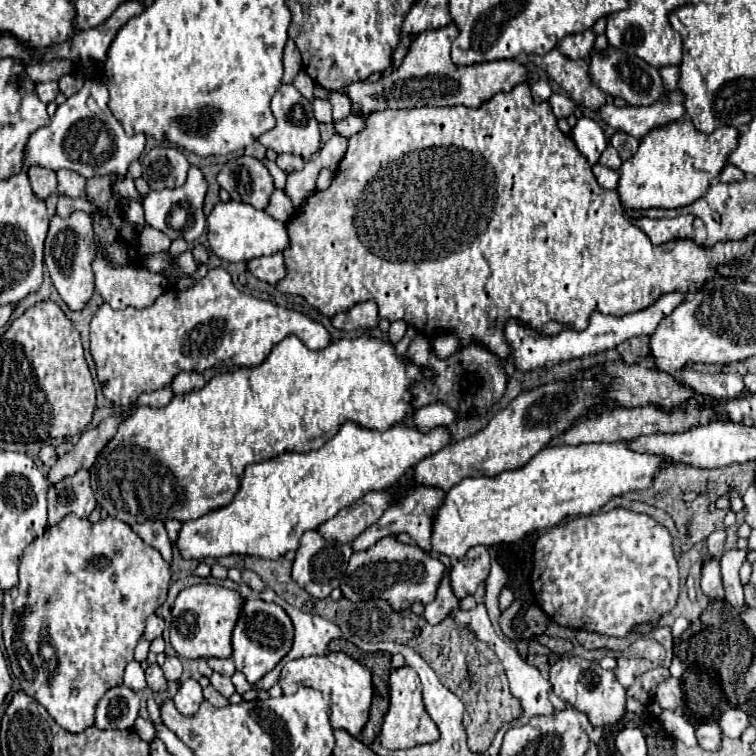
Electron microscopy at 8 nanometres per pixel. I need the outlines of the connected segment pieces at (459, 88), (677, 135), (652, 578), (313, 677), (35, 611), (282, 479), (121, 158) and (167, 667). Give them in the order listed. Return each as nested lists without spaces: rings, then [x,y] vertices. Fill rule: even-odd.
[[[441,27],[435,31],[419,33],[403,63],[391,71],[387,77],[379,77],[375,83],[349,83],[343,93],[351,99],[351,113],[369,115],[385,109],[413,109],[413,107],[443,107],[443,105],[463,105],[479,107],[495,93],[511,91],[517,83],[527,79],[527,69],[517,61],[491,61],[477,63],[469,67],[455,67],[449,49],[457,35],[457,27]]]
[[[691,121],[669,123],[651,129],[637,153],[623,161],[615,191],[625,209],[675,209],[689,205],[705,195],[711,179],[715,179],[727,163],[727,155],[737,147],[737,129],[721,127],[705,135]]]
[[[611,509],[607,513],[591,513],[591,515],[583,515],[583,517],[575,517],[569,523],[557,525],[549,531],[545,531],[537,543],[535,543],[535,567],[533,567],[533,591],[537,597],[539,607],[549,615],[549,619],[557,625],[563,627],[571,627],[577,631],[593,631],[593,633],[601,633],[601,635],[609,635],[609,637],[627,637],[631,631],[635,631],[639,625],[643,623],[651,623],[651,621],[659,621],[663,615],[667,615],[679,599],[679,565],[677,565],[677,557],[673,553],[673,537],[669,533],[667,527],[663,527],[661,523],[657,523],[653,517],[645,515],[645,513],[635,513],[629,509]]]
[[[329,653],[321,657],[301,657],[301,659],[289,661],[285,667],[297,685],[319,689],[325,695],[331,707],[331,727],[333,729],[345,729],[351,735],[359,735],[359,731],[367,723],[371,697],[373,697],[369,669],[361,667],[355,659],[351,659],[345,653]]]
[[[67,515],[65,519],[61,519],[57,525],[47,527],[45,533],[41,537],[37,537],[25,551],[21,565],[19,565],[19,585],[5,591],[5,601],[3,601],[3,641],[5,641],[5,649],[11,661],[11,671],[17,677],[17,681],[21,683],[21,689],[31,695],[35,701],[39,701],[47,713],[69,733],[83,733],[87,727],[93,725],[93,713],[97,709],[97,701],[101,701],[101,697],[107,693],[107,689],[121,685],[123,681],[123,673],[127,663],[133,661],[133,649],[137,645],[137,641],[143,635],[145,629],[145,619],[149,615],[153,615],[157,611],[157,607],[161,607],[161,603],[167,597],[167,589],[169,589],[169,581],[171,581],[171,565],[161,557],[161,553],[149,545],[145,545],[139,535],[135,535],[131,531],[131,527],[115,517],[107,517],[101,519],[99,523],[91,523],[89,519],[81,519],[81,517],[73,517]],[[49,643],[55,649],[53,659],[49,661],[49,665],[41,665],[41,645]]]
[[[347,421],[341,425],[339,433],[317,451],[283,453],[281,457],[247,465],[233,501],[225,507],[201,515],[199,519],[185,521],[177,535],[175,547],[183,559],[219,559],[227,555],[255,555],[261,559],[283,557],[287,551],[299,549],[299,539],[305,531],[317,529],[321,523],[335,517],[343,507],[355,503],[363,495],[389,489],[413,463],[419,463],[427,455],[437,453],[447,443],[449,431],[445,427],[435,427],[425,435],[419,429],[409,429],[405,425],[393,425],[387,431],[375,431],[361,429],[359,425]]]
[[[83,85],[75,95],[67,97],[67,101],[57,107],[49,127],[37,129],[37,133],[29,137],[25,145],[23,173],[37,165],[51,171],[69,169],[83,175],[85,179],[107,175],[125,177],[129,165],[143,153],[145,135],[129,137],[109,111],[107,101],[109,91],[105,85]]]
[[[167,657],[165,665],[163,665],[163,671],[165,671],[165,677],[167,681],[179,681],[183,669],[181,669],[181,661],[177,657]]]

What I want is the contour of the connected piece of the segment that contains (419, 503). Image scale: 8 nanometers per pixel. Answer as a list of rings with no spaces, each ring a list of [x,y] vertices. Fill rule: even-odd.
[[[413,485],[413,487],[407,487],[405,489],[405,495],[395,501],[385,513],[383,517],[379,519],[377,525],[369,527],[365,533],[361,533],[351,545],[355,551],[365,551],[369,549],[371,545],[375,545],[381,537],[387,537],[387,535],[399,535],[399,533],[407,533],[411,535],[411,539],[423,549],[423,551],[429,551],[429,537],[431,537],[431,521],[433,521],[433,513],[435,509],[441,505],[441,499],[443,499],[443,491],[437,489],[437,487],[427,487],[427,485]]]

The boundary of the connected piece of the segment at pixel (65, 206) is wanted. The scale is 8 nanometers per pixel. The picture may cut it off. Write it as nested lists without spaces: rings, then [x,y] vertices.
[[[59,195],[59,201],[57,201],[57,215],[59,217],[69,217],[75,209],[83,209],[89,215],[99,213],[99,209],[93,203],[89,203],[87,199],[71,199],[71,197]]]

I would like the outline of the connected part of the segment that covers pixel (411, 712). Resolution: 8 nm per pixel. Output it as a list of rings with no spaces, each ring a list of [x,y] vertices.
[[[405,665],[405,667],[395,669],[391,673],[389,695],[391,695],[389,711],[383,719],[383,727],[381,727],[381,735],[379,735],[379,741],[385,749],[409,749],[409,747],[423,745],[423,743],[433,743],[433,741],[439,739],[439,729],[423,707],[419,677],[411,667]]]

